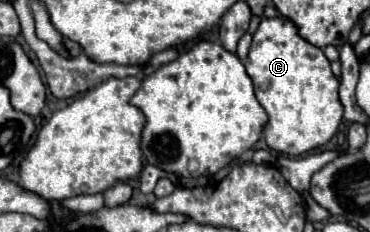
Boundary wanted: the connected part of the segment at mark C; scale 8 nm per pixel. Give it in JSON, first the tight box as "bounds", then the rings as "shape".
{"bounds":[244,16,344,156],"shape":[[[282,16],[262,18],[244,66],[254,82],[256,98],[268,114],[264,138],[274,152],[300,156],[330,142],[344,112],[338,100],[340,82],[334,78],[324,52],[302,40],[290,20]]]}

